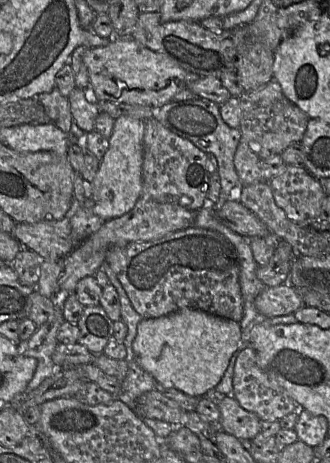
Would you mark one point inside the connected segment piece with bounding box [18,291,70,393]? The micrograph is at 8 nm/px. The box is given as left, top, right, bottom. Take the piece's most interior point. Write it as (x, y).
(41, 345)

